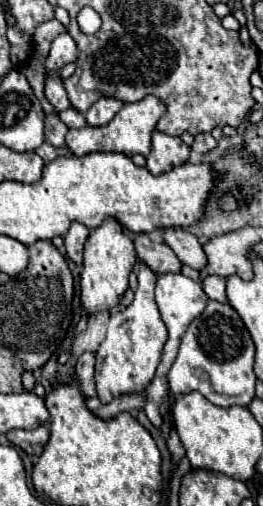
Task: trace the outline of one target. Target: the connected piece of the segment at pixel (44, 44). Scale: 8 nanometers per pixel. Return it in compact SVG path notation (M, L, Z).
M57 19L47 21L47 23L41 23L41 25L35 29L35 33L33 33L33 45L35 45L35 49L37 49L43 57L47 57L51 41L53 41L59 33L63 33L63 31L65 31L65 27L63 27Z

